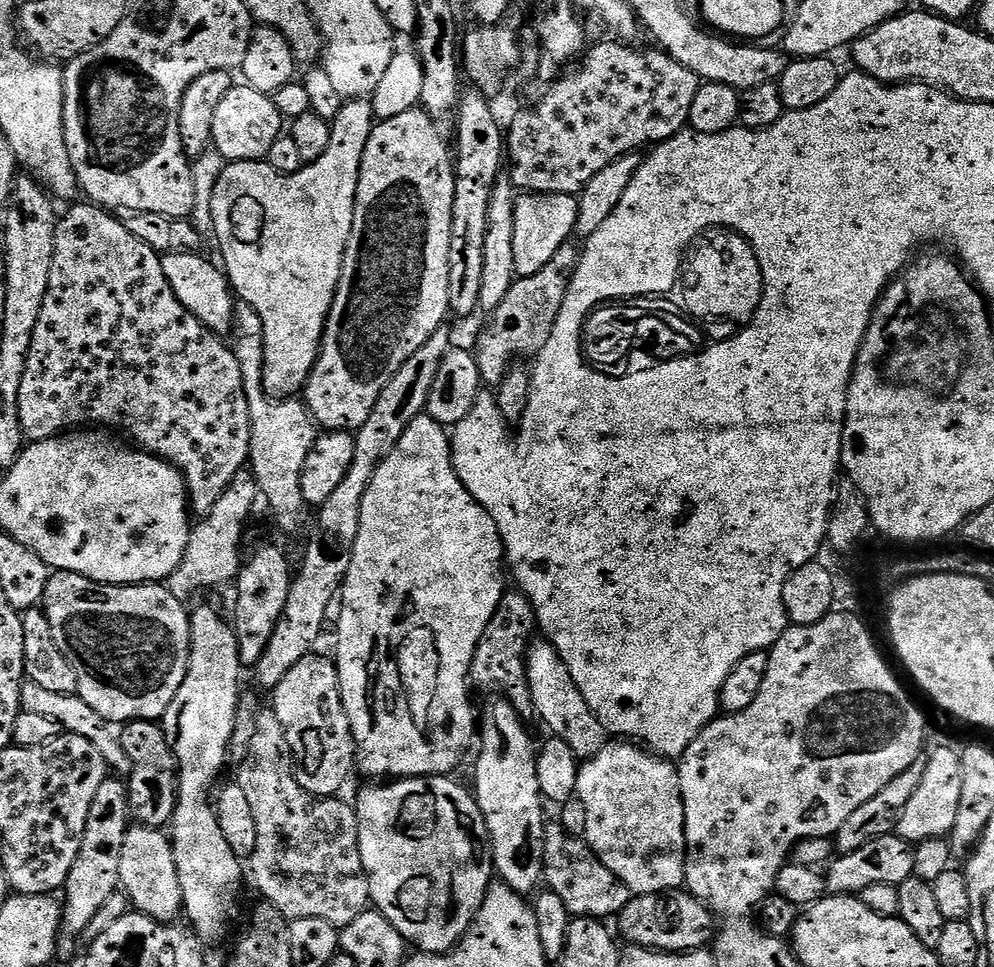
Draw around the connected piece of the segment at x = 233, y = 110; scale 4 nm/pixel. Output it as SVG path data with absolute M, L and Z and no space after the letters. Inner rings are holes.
M233 86L222 98L218 110L214 114L214 130L212 142L225 161L233 160L264 160L270 146L282 134L282 117L274 106L272 97L258 94L258 90L247 86Z

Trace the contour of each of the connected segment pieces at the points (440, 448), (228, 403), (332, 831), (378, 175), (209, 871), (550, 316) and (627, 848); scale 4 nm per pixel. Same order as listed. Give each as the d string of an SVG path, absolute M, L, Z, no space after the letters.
M422 414L418 418L414 418L414 422L410 422L410 426L406 426L406 434L402 434L402 438L398 442L398 446L394 446L394 450L383 460L378 466L378 470L374 474L374 478L370 482L370 486L366 490L366 494L362 498L362 518L358 526L358 542L354 542L354 558L350 562L350 570L344 579L344 587L338 597L338 608L340 604L340 617L336 620L336 656L334 655L334 663L338 670L338 678L340 679L340 697L344 703L344 709L348 715L348 721L352 727L352 736L356 740L356 759L358 768L365 772L366 775L372 776L368 778L407 778L409 776L447 776L455 773L455 768L459 766L460 759L464 756L464 751L468 747L473 747L474 741L478 736L478 712L472 709L472 696L468 693L470 689L470 677L472 674L472 659L480 645L482 634L486 634L486 626L490 626L490 618L494 618L494 610L498 610L498 602L502 602L506 591L504 585L504 576L506 580L506 557L504 554L504 543L498 534L498 526L494 522L494 518L490 518L490 514L486 509L478 503L477 500L470 494L470 490L466 490L466 486L462 486L462 482L458 478L458 474L454 470L454 462L452 461L452 441L450 432L443 424L439 424L434 417L427 414Z
M91 202L83 203L73 203L71 205L73 208L65 216L63 213L59 217L56 226L54 262L50 266L50 286L46 290L46 302L42 302L42 314L38 314L38 326L34 326L34 338L30 342L30 354L26 370L22 374L22 386L18 390L18 418L22 422L24 439L28 442L49 440L81 426L103 426L108 430L124 428L123 435L139 445L143 451L167 460L169 464L175 464L187 483L191 511L207 514L230 486L234 476L244 470L250 460L252 437L250 402L246 402L246 390L238 358L229 345L227 348L220 341L223 339L217 333L211 332L202 322L198 322L198 318L194 318L194 314L190 314L190 310L186 310L186 306L178 302L178 294L174 294L170 282L166 282L166 270L162 270L161 253L146 246L146 242L134 238L134 234L126 230L123 219L115 220L112 217L115 215L111 211Z
M261 710L254 730L254 742L244 760L239 761L238 783L246 790L246 798L254 810L254 826L258 826L258 846L250 858L250 880L256 883L267 903L274 905L288 919L322 918L342 930L358 914L369 911L372 895L368 875L362 866L358 846L358 818L355 807L336 796L315 796L300 785L286 726L278 722L275 711Z
M414 107L398 117L381 120L375 125L370 134L370 142L366 142L366 150L362 154L360 173L358 174L358 194L354 206L354 226L350 230L350 242L346 246L344 265L340 275L340 285L328 315L328 324L324 327L324 340L320 344L320 356L316 360L314 370L310 374L308 384L304 387L302 399L308 405L313 420L321 429L329 432L355 433L363 426L366 418L370 418L370 410L374 410L374 402L378 402L378 394L390 386L390 378L402 370L402 366L434 335L438 329L445 327L444 319L450 316L448 299L450 298L450 230L454 214L454 186L456 185L456 165L454 152L444 141L441 125L437 124L427 112Z
M200 608L190 616L192 622L192 653L188 663L188 673L174 694L174 702L162 717L162 727L172 744L172 753L176 756L178 765L178 799L176 812L172 815L170 839L174 850L174 862L178 866L178 882L182 882L183 915L188 915L187 923L193 932L200 937L205 945L216 944L228 932L228 923L240 904L240 883L246 880L246 872L240 869L241 857L230 850L222 834L222 826L218 826L218 818L213 801L208 800L208 791L212 783L220 776L224 763L229 763L232 735L236 711L240 705L242 687L240 688L240 647L236 637L235 627L228 624L212 608Z
M575 243L563 244L533 276L522 276L510 286L510 294L502 298L502 306L491 311L488 325L480 332L476 340L474 355L480 375L485 381L499 382L520 356L535 358L546 346L550 334L554 330L554 322L558 322L558 314L562 310L562 302L566 302L566 294L570 290L570 282L576 273L576 266L580 262L580 252Z
M610 742L594 758L583 761L578 774L578 786L576 796L586 806L586 815L590 817L586 822L586 830L583 839L591 846L592 853L610 870L610 874L617 876L623 884L632 892L633 896L645 896L646 894L658 894L659 892L674 892L685 887L684 883L684 863L688 847L686 846L686 814L684 813L684 803L682 802L682 786L680 785L679 767L671 759L658 756L654 752L635 742Z

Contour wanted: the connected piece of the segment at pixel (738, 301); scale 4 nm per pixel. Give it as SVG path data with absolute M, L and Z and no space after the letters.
M712 232L712 236L704 236L704 240L692 248L692 260L688 260L688 304L692 304L692 312L708 324L712 336L728 336L728 332L736 332L748 316L754 316L752 308L758 307L756 300L760 300L763 281L758 258L748 252L744 240L724 236L724 232Z

